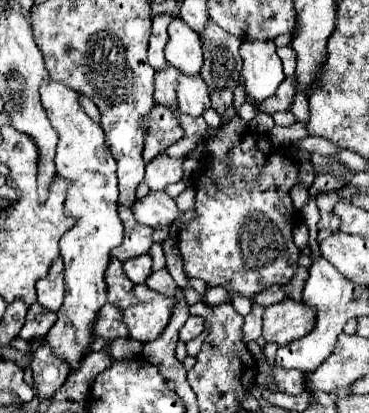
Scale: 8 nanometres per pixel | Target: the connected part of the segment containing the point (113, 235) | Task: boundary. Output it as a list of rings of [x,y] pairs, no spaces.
[[[43,82],[41,100],[51,120],[51,126],[59,134],[55,152],[55,174],[69,182],[65,196],[65,214],[75,218],[75,226],[63,234],[59,252],[65,264],[65,302],[57,312],[57,322],[47,334],[47,342],[53,354],[69,364],[69,372],[75,372],[81,360],[89,354],[93,342],[93,326],[99,310],[107,304],[105,270],[109,264],[111,248],[123,240],[123,224],[117,216],[117,174],[115,160],[103,142],[103,130],[93,122],[79,104],[79,94],[59,82]]]

